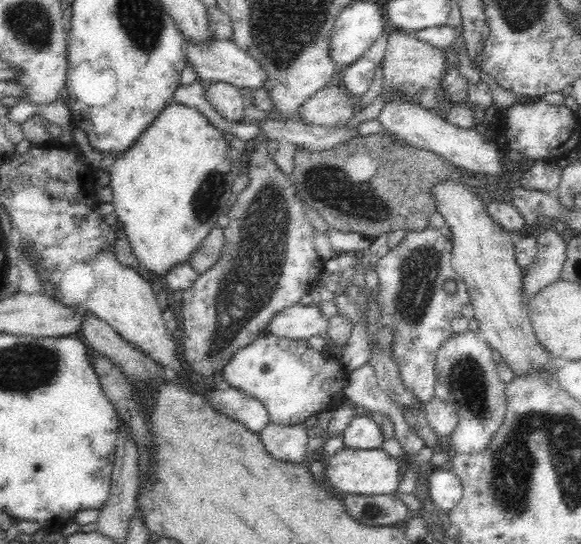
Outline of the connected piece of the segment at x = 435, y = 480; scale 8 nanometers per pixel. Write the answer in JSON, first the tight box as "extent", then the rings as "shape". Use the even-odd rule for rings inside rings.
{"extent":[426,466,463,514],"shape":[[[447,466],[431,468],[426,474],[426,481],[430,490],[429,498],[441,508],[442,514],[448,513],[460,502],[463,484]]]}

